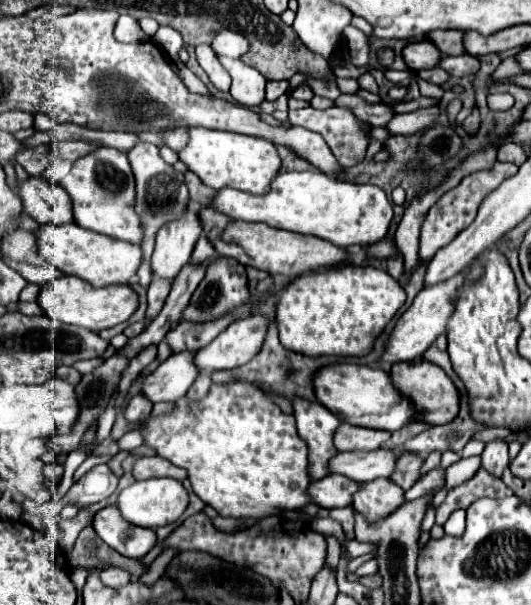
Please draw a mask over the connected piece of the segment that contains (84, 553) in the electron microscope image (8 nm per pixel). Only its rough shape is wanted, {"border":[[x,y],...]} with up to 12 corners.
{"border":[[93,527],[79,533],[71,567],[89,571],[117,565],[133,575],[145,573],[127,559],[101,543]]}

